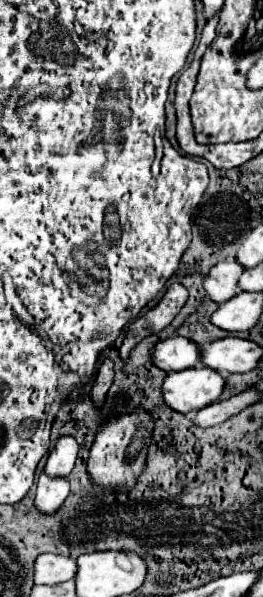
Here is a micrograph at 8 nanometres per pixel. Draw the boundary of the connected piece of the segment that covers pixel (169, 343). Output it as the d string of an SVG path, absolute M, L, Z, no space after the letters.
M171 336L153 346L151 362L165 372L195 368L201 366L201 348L183 336Z

